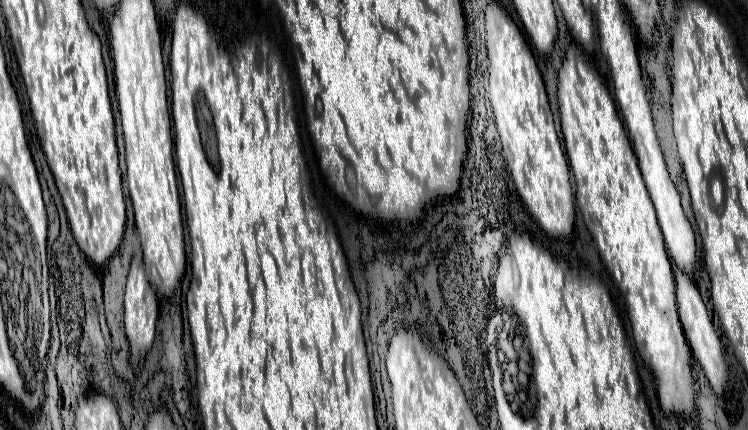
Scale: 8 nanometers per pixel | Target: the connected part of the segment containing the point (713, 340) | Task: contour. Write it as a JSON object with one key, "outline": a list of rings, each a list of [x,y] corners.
{"outline":[[[673,264],[673,276],[675,276],[675,286],[677,286],[677,306],[679,306],[679,318],[681,318],[681,324],[683,324],[683,332],[687,336],[687,342],[693,350],[693,356],[695,360],[701,364],[701,368],[705,370],[715,394],[721,394],[723,392],[723,386],[727,382],[727,366],[725,366],[725,360],[723,360],[723,348],[721,348],[721,340],[713,328],[713,320],[707,312],[707,306],[693,282],[693,278],[683,272],[677,264]]]}

